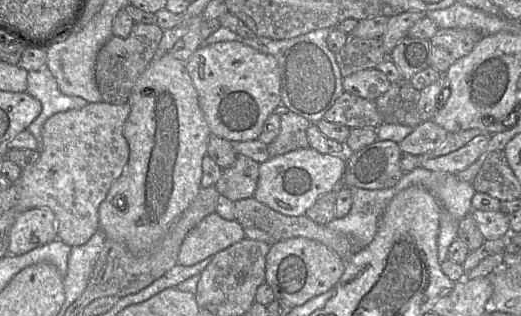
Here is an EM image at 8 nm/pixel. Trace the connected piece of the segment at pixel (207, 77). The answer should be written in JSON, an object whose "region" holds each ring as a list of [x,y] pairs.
{"region":[[[237,41],[203,44],[185,62],[212,135],[231,143],[259,139],[266,119],[281,104],[276,59]]]}

